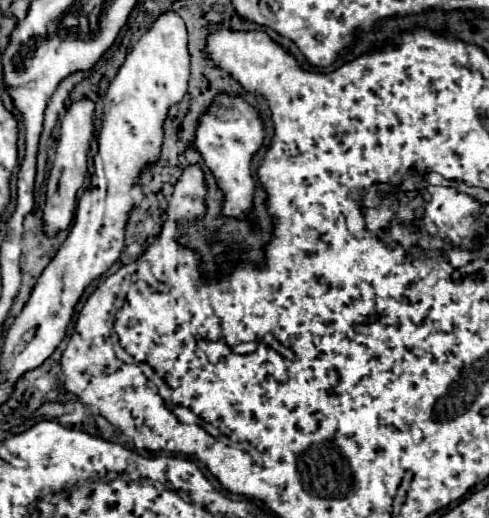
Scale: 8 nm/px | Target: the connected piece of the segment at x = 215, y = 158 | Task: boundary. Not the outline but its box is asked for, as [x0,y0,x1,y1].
[195,94,265,218]

